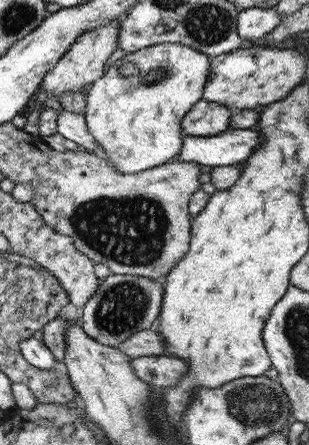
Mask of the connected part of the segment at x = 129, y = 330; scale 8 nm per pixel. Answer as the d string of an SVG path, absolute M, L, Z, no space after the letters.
M112 274L100 281L97 292L83 307L83 317L80 320L83 331L109 347L131 339L139 331L150 329L153 321L162 313L164 287L160 282L137 275Z

